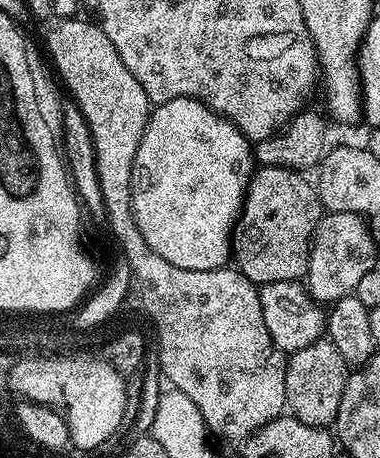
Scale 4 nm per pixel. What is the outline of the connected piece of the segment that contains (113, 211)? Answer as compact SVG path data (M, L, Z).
M60 19L50 25L51 33L47 36L47 52L55 59L54 71L62 87L68 88L70 99L85 114L87 125L93 138L93 150L97 158L97 178L101 182L101 198L105 198L107 211L106 227L115 235L117 248L125 251L129 266L139 284L139 298L144 313L154 317L156 332L163 332L163 362L159 365L160 373L170 387L181 390L201 410L205 426L212 437L220 436L223 440L246 442L261 426L273 422L284 415L287 408L285 394L285 370L287 356L276 348L269 338L269 329L265 327L265 314L261 314L259 288L245 278L238 268L224 266L217 270L181 270L173 262L165 262L137 230L137 222L131 205L131 179L133 178L133 158L137 158L137 146L145 134L147 119L151 116L153 105L145 94L141 82L129 74L125 62L113 50L113 42L105 38L98 23L90 19Z

